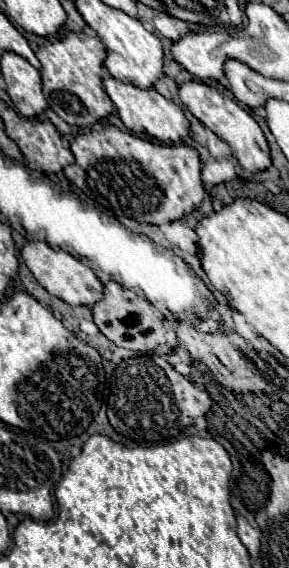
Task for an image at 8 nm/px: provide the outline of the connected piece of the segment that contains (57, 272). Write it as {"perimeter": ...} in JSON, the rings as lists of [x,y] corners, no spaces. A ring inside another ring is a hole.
{"perimeter":[[[25,242],[25,246],[21,248],[21,258],[27,264],[27,268],[33,272],[37,282],[49,294],[65,300],[67,304],[71,304],[71,306],[79,306],[79,304],[91,306],[101,298],[101,292],[103,292],[101,280],[93,274],[93,270],[89,266],[85,266],[81,260],[73,258],[65,250],[51,248],[45,242]]]}

